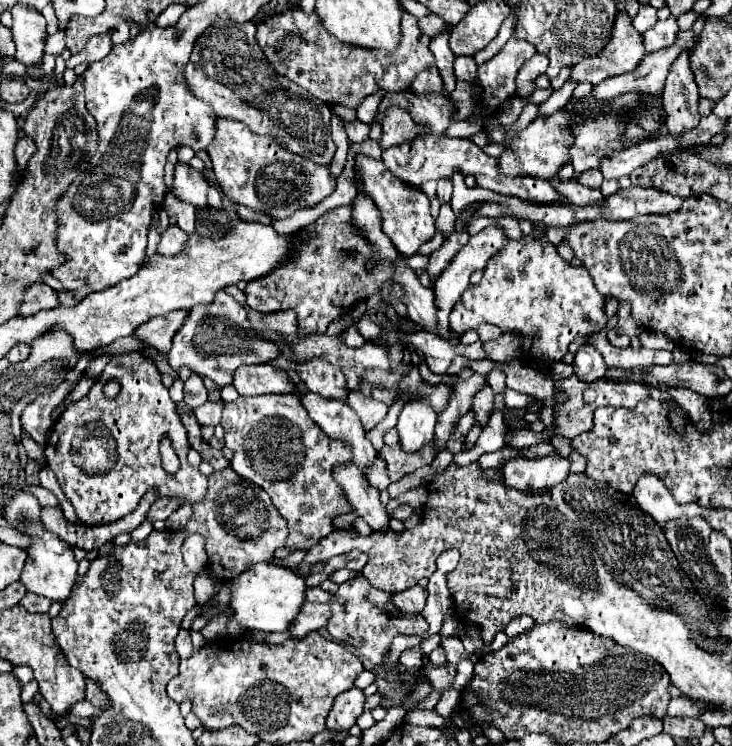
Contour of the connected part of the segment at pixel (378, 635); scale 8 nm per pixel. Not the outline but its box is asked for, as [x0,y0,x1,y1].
[326,576,428,668]

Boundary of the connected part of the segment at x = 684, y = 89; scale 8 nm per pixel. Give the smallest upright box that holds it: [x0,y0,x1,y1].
[662,52,702,136]

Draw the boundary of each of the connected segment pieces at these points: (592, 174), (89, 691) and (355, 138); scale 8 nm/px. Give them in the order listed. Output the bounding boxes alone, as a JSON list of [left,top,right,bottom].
[[578,170,602,188],[86,680,108,708],[346,120,370,142]]

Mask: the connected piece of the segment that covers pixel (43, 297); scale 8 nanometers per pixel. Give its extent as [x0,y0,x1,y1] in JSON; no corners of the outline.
[18,282,60,316]

